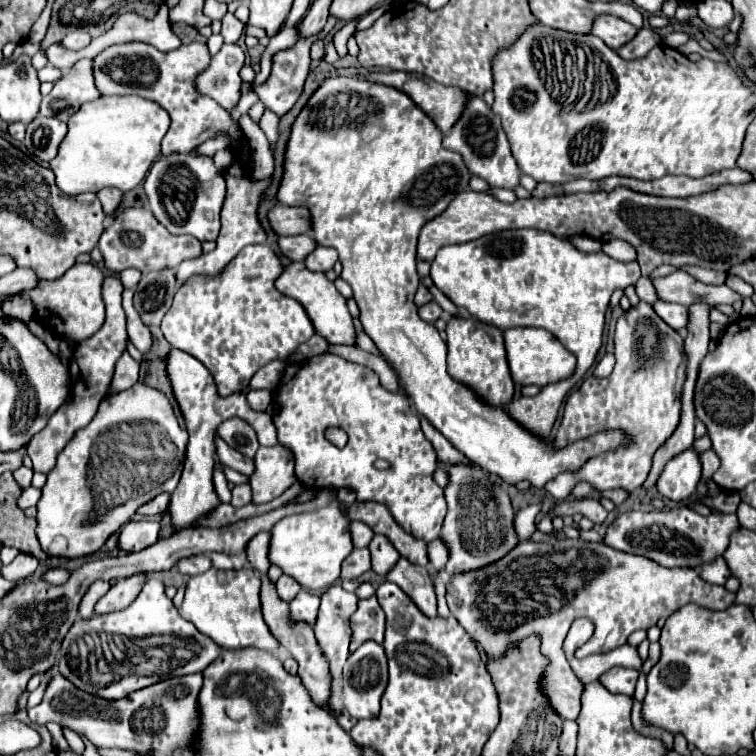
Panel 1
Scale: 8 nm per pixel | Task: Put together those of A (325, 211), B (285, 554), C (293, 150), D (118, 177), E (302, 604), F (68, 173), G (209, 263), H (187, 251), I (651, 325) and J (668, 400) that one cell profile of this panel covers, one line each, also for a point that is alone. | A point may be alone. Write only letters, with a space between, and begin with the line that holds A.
A C
B
D F
E
G
H
I J

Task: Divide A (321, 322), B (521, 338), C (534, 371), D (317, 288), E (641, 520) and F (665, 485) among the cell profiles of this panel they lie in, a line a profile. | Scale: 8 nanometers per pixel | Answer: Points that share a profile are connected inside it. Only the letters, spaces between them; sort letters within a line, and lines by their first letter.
A D
B C
E
F

